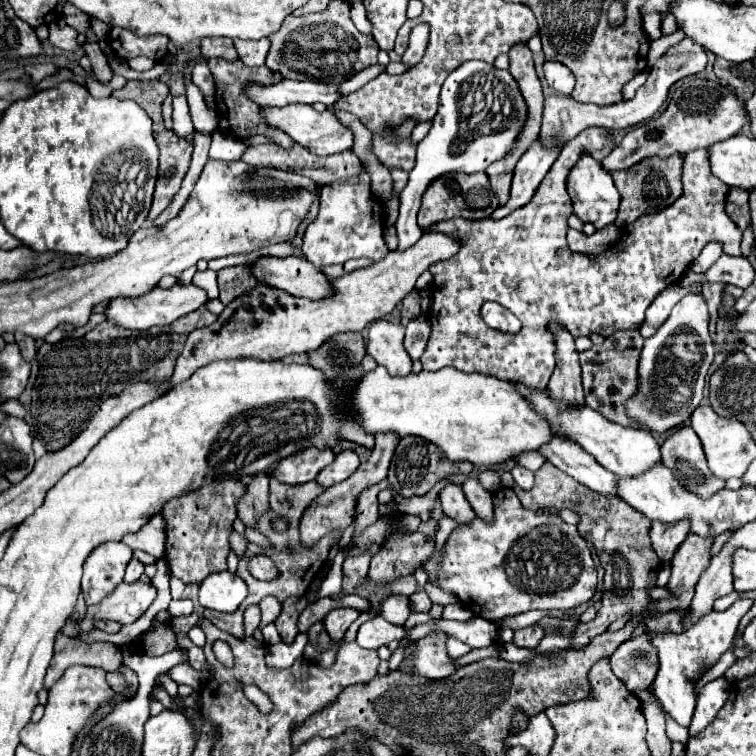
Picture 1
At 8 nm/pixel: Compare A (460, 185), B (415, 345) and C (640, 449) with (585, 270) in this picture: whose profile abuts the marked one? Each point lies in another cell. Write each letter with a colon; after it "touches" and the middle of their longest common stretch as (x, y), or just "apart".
A: touches (458, 217)
B: touches (429, 337)
C: touches (530, 387)

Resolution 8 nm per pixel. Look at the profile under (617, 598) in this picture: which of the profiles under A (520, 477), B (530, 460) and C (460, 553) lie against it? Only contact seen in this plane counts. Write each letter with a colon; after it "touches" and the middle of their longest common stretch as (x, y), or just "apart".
A: touches (530, 488)
B: touches (540, 466)
C: touches (521, 503)

